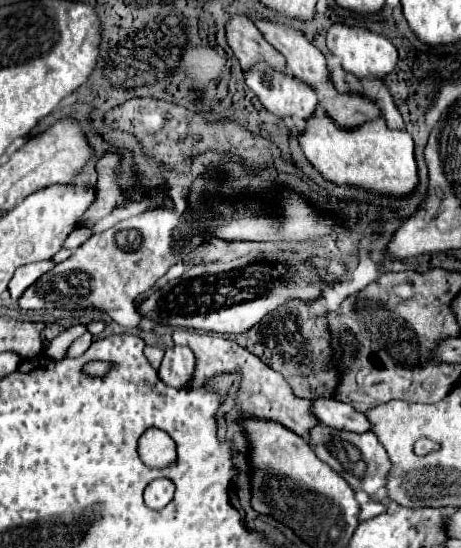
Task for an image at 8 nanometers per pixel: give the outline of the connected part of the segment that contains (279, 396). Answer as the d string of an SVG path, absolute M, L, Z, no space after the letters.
M176 328L175 335L176 338L173 338L172 333L172 339L175 345L187 345L191 348L191 352L195 354L195 372L193 372L191 380L187 382L187 386L189 386L189 388L201 388L201 386L205 386L207 382L211 382L215 376L225 374L225 372L239 374L239 376L241 376L241 386L239 386L239 390L237 390L237 400L235 400L235 406L237 406L237 408L241 408L245 414L253 414L253 416L259 416L259 418L275 420L275 422L279 422L279 424L287 426L289 430L293 430L295 434L299 434L299 436L303 436L303 438L307 438L309 428L317 424L317 420L315 420L315 418L311 416L311 412L309 412L311 404L309 404L307 400L297 398L297 396L291 392L291 388L289 388L287 380L283 380L283 376L279 376L279 372L275 372L275 370L267 368L267 364L263 364L257 356L253 356L251 352L247 352L245 348L241 348L237 342L233 342L233 340L229 340L229 338L225 338L224 336L209 336L209 334L207 334L207 336L199 336L199 334L193 334L193 332L188 332L188 330L181 328Z

